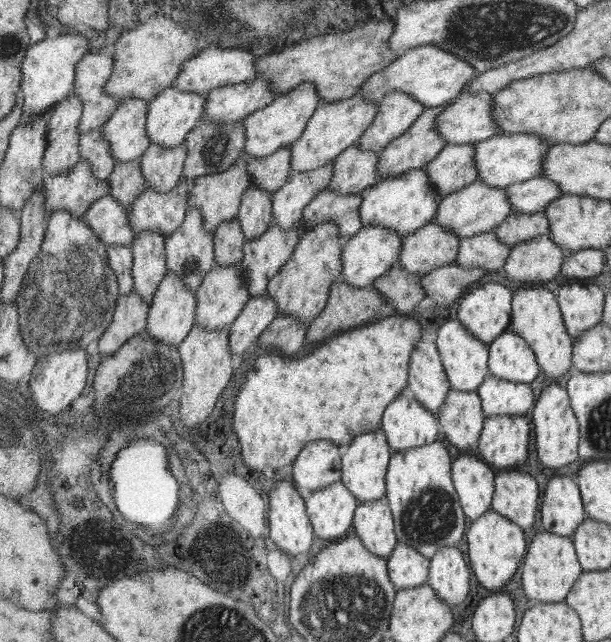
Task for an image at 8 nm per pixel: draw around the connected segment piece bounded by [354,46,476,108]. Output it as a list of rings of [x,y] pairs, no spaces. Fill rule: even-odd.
[[[419,46],[406,50],[402,53],[402,56],[398,56],[394,62],[391,62],[386,69],[372,75],[354,97],[364,97],[367,101],[380,104],[388,93],[402,91],[412,95],[418,102],[423,103],[426,108],[439,107],[450,103],[452,98],[456,98],[475,76],[475,67],[463,58],[457,57],[457,54],[452,54],[439,46]]]

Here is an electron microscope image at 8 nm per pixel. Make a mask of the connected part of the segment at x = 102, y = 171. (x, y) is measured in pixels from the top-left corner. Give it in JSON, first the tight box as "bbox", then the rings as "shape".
{"bbox":[79,129,115,179],"shape":[[[100,129],[82,134],[79,139],[80,155],[88,160],[97,179],[108,179],[115,169],[115,160],[111,155],[109,142],[103,137]]]}

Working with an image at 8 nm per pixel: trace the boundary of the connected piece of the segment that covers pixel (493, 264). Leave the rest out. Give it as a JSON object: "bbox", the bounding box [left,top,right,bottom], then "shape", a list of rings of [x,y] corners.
{"bbox":[458,229,511,272],"shape":[[[495,229],[480,233],[474,237],[461,238],[458,263],[465,269],[482,269],[483,272],[501,271],[508,258],[511,247],[504,244],[495,233]]]}

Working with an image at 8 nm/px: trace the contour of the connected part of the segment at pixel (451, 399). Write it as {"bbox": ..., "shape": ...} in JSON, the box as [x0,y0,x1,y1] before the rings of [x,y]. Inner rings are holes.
{"bbox":[438,389,485,448],"shape":[[[452,389],[438,413],[448,444],[458,448],[477,446],[485,413],[480,408],[477,391]]]}

